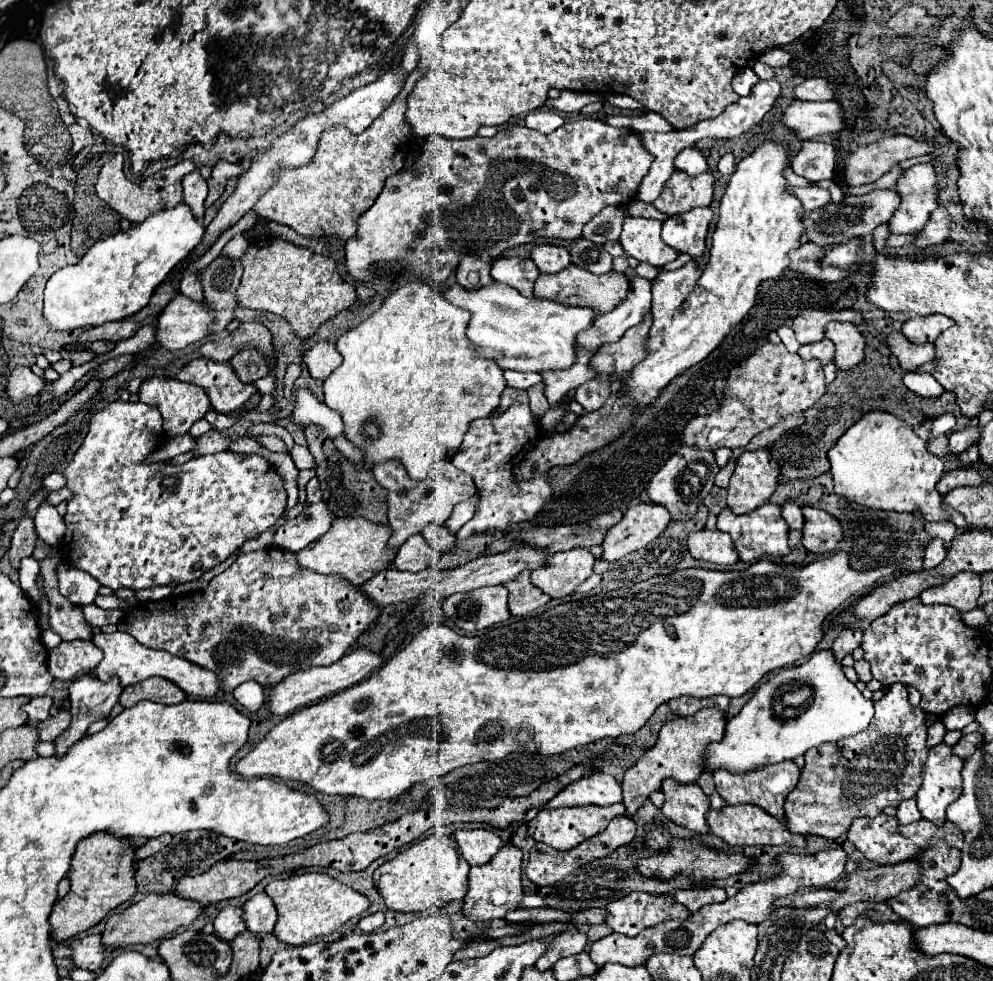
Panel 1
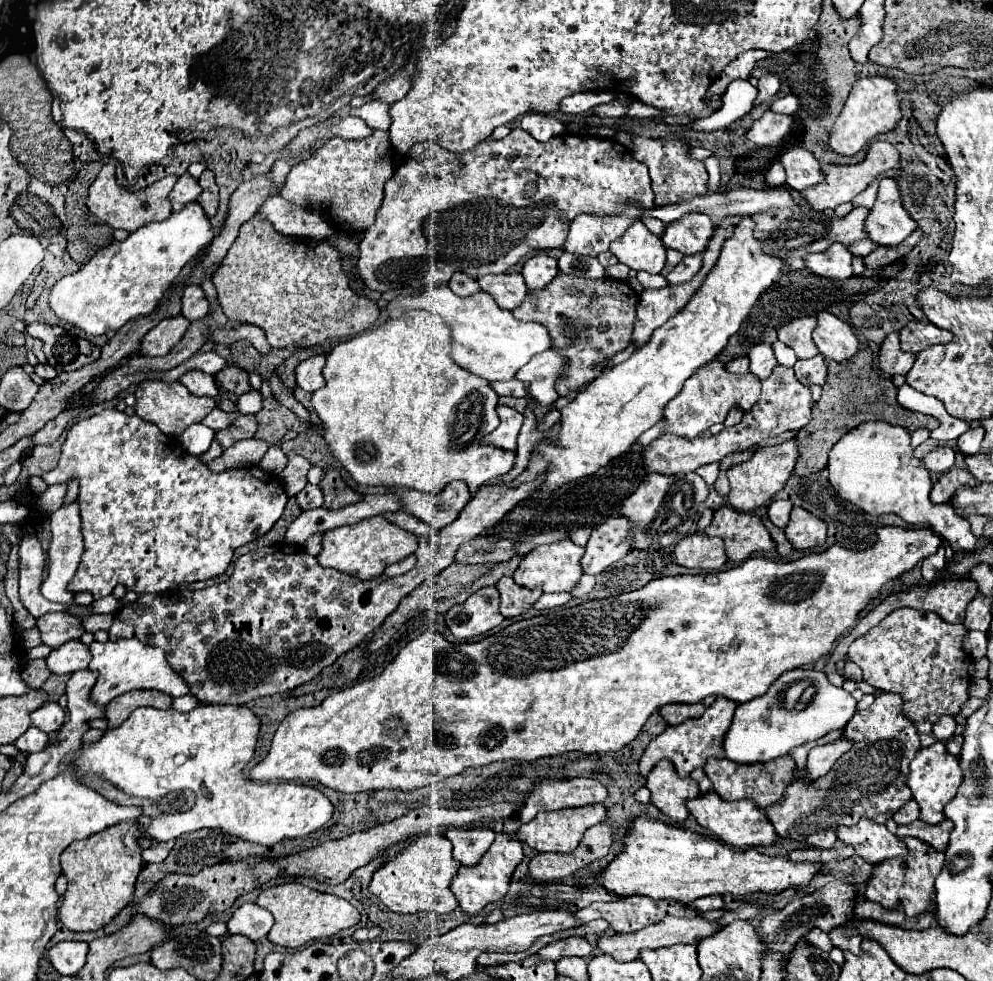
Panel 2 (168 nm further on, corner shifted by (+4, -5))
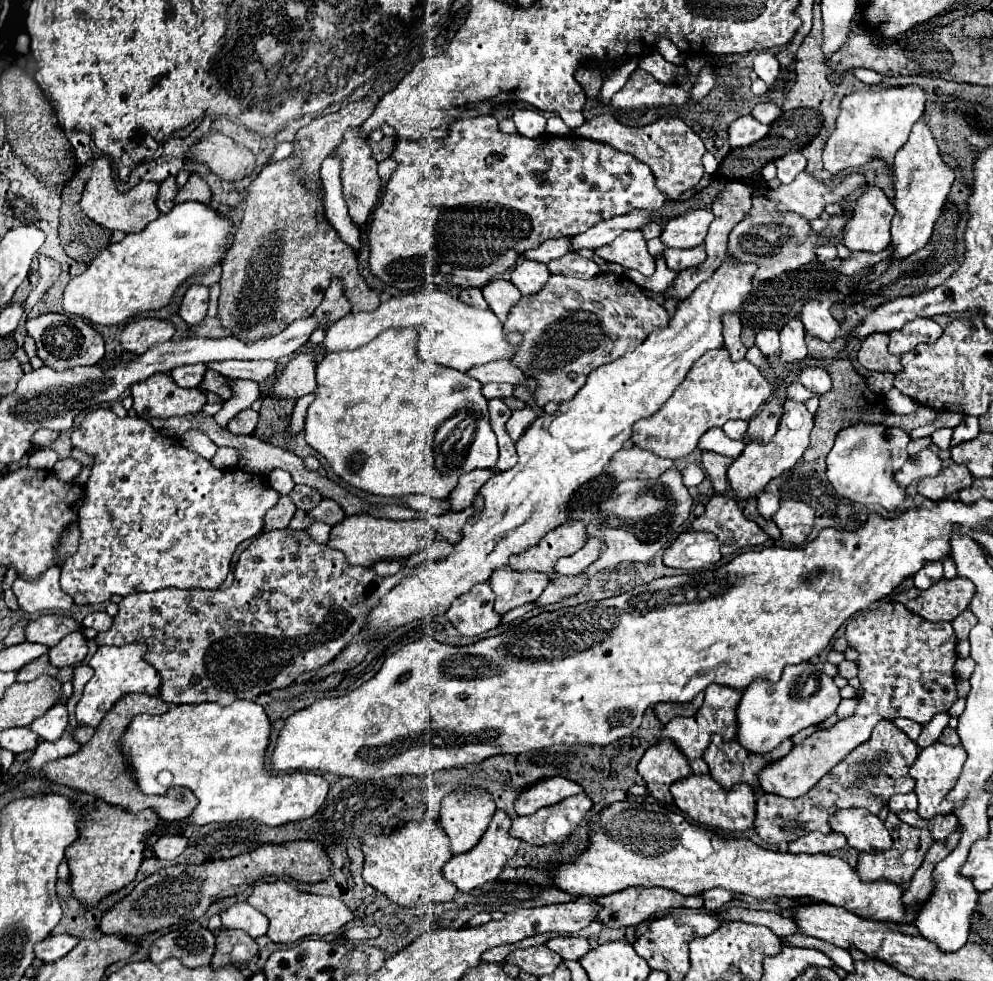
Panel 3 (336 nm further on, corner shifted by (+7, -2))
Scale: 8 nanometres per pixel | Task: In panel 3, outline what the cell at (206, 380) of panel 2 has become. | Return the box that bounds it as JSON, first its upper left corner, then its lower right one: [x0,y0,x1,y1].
[170,364,206,388]

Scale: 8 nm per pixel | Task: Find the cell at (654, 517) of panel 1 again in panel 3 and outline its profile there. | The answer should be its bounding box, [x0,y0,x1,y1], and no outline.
[554,538,602,576]

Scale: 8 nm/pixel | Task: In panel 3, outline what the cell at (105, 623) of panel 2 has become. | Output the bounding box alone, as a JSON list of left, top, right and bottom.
[82,612,112,632]

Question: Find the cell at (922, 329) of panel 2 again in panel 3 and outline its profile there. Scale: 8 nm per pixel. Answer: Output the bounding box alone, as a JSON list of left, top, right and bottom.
[890,318,942,356]

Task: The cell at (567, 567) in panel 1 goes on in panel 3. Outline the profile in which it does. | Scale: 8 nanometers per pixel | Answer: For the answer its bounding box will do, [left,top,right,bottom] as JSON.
[510,520,586,574]

